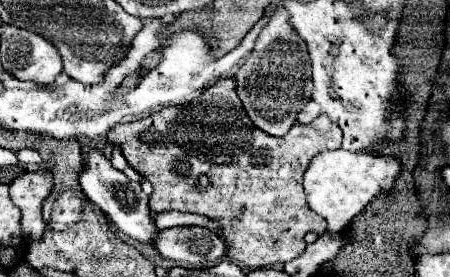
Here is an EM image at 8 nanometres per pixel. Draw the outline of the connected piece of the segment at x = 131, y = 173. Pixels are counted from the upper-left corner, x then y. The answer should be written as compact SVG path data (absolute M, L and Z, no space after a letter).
M113 148L111 164L113 164L117 170L125 172L125 174L127 174L127 178L131 178L131 180L135 180L135 182L141 182L141 174L137 174L137 172L127 164L127 160L125 160L125 158L123 158L123 154L119 152L119 148Z

